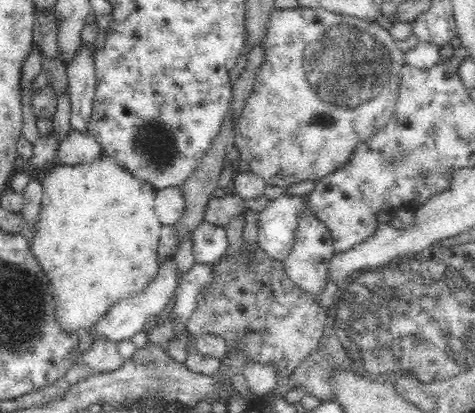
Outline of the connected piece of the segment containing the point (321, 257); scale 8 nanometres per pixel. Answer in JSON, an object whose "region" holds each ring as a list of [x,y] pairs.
{"region":[[[307,212],[298,219],[294,246],[283,264],[285,265],[287,276],[295,285],[315,297],[315,295],[321,293],[327,283],[329,265],[335,254],[334,242],[329,229],[317,217]]]}

